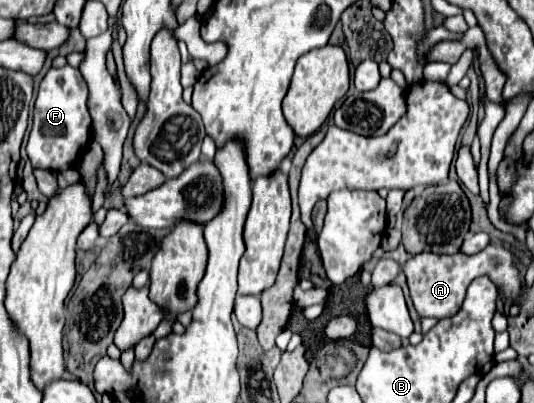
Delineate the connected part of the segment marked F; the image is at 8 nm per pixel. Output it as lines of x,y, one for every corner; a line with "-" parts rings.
66,65
62,68
50,68
40,82
38,98
34,106
34,126
28,138
28,158
34,168
48,168
60,172
76,166
82,152
90,142
90,114
86,108
88,86
78,68

